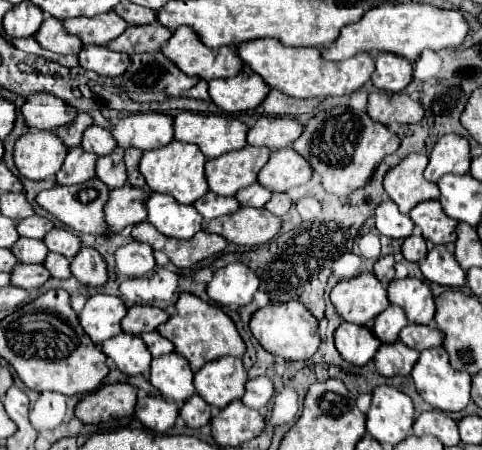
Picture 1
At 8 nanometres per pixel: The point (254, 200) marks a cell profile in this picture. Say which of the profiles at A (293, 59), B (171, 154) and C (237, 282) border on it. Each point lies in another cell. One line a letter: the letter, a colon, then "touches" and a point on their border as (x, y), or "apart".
A: apart
B: apart
C: apart

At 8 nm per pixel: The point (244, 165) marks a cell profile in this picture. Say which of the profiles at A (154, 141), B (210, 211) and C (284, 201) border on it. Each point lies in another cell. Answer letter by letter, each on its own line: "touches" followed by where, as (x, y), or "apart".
A: apart
B: touches (222, 194)
C: apart

